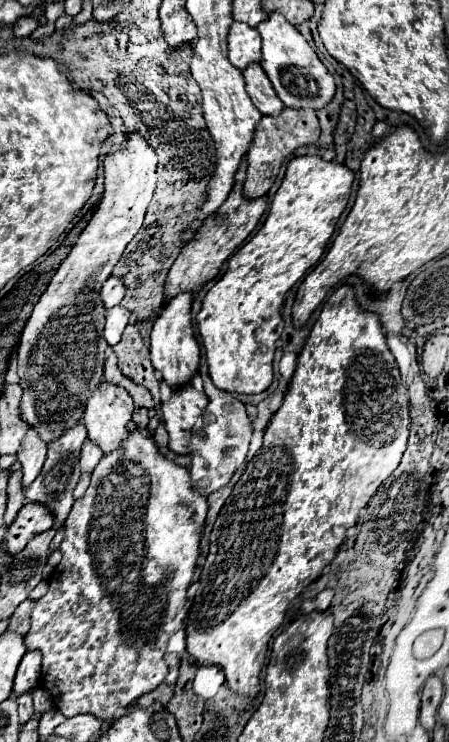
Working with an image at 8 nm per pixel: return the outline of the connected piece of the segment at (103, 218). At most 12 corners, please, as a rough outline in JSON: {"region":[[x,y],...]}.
{"region":[[131,131],[19,341],[21,417],[51,443],[103,377],[101,287],[157,153]]}

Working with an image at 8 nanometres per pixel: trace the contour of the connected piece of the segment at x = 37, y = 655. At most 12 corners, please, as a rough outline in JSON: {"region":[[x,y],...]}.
{"region":[[27,651],[19,663],[13,693],[35,687],[41,651]]}

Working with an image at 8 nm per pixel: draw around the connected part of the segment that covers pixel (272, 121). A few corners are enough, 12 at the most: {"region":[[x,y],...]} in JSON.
{"region":[[285,107],[259,121],[245,195],[271,189],[285,157],[315,145],[313,109]]}

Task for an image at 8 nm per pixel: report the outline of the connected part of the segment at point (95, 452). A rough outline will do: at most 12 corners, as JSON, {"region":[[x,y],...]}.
{"region":[[87,439],[81,449],[81,473],[93,473],[103,451]]}

